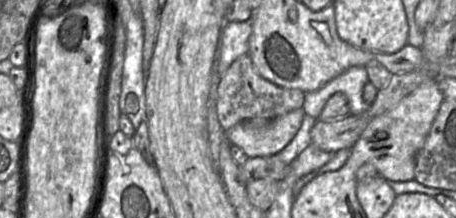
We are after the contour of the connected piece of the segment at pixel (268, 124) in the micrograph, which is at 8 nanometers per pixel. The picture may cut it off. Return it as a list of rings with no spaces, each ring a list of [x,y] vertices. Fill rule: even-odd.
[[[299,108],[271,121],[242,121],[226,131],[227,138],[232,145],[241,147],[249,158],[276,155],[295,137],[302,125],[304,116],[304,109]]]

